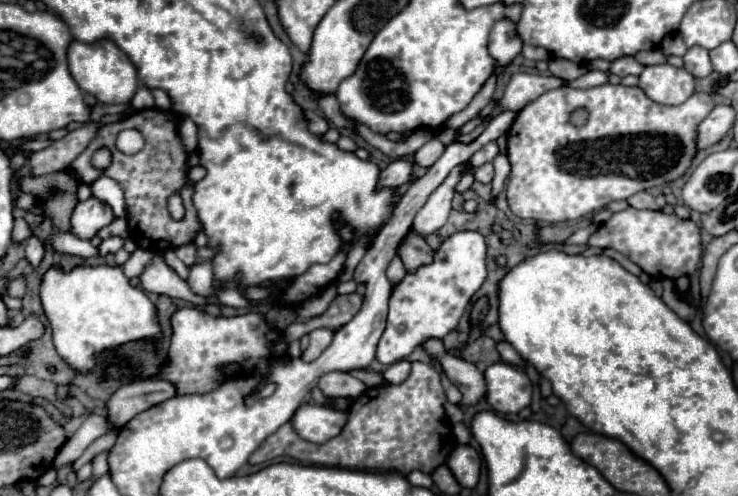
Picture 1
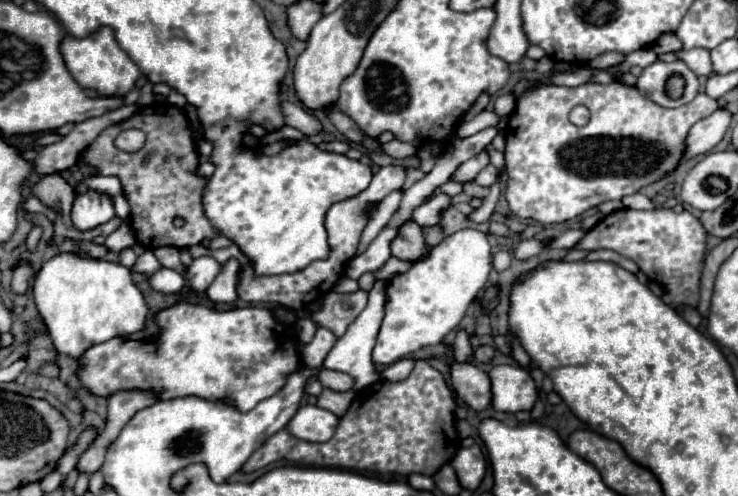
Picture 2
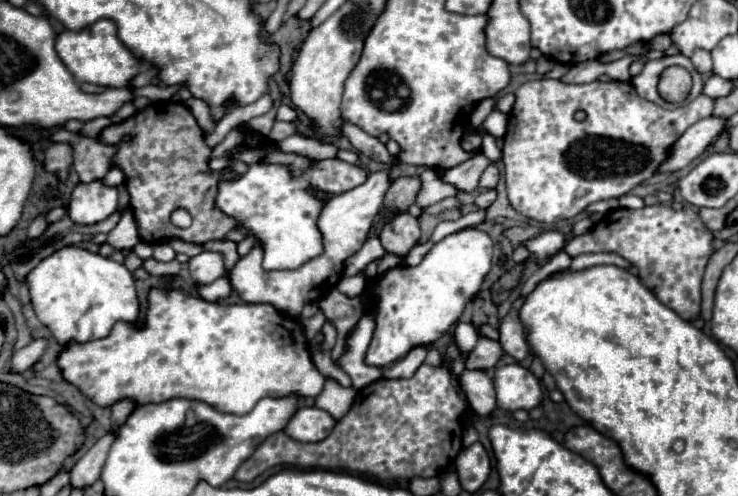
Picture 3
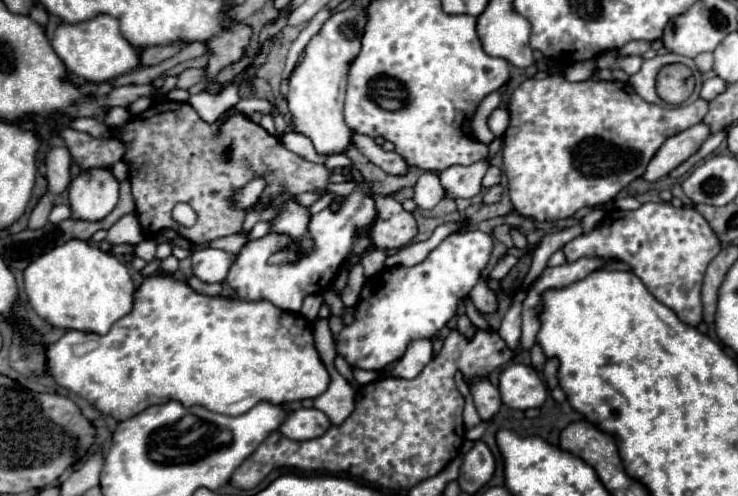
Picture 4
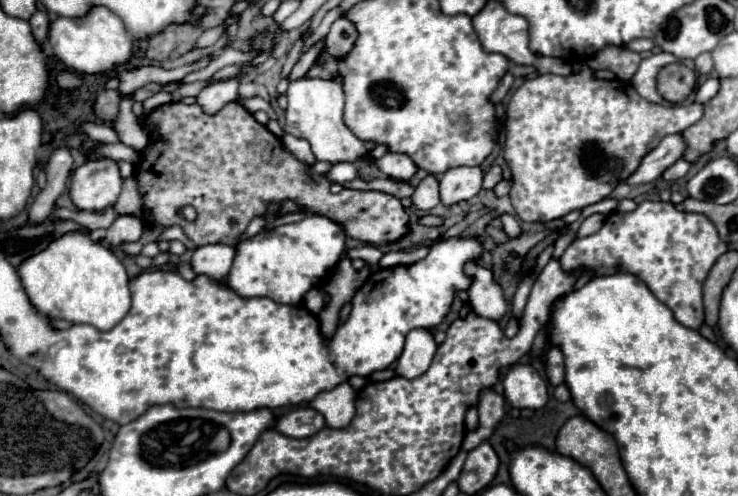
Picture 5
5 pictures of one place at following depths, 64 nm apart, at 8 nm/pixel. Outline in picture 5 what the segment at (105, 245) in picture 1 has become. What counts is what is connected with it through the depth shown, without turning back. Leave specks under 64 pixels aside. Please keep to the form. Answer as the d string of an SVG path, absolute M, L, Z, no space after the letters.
M118 216L108 228L106 242L110 246L120 246L122 242L138 242L144 232L144 226L138 216Z

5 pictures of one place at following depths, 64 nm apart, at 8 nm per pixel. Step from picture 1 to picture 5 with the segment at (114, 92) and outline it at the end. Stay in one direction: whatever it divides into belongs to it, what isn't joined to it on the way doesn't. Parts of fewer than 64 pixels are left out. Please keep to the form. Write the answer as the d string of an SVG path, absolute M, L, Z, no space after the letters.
M104 6L92 8L84 18L58 18L50 26L48 44L64 66L78 74L104 74L114 66L122 66L132 58L132 38L122 20Z

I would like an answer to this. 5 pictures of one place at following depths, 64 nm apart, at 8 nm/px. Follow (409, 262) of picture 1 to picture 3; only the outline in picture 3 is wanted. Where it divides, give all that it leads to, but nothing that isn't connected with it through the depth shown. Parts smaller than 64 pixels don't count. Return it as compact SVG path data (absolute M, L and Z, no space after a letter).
M398 214L390 220L390 224L382 226L380 238L390 254L408 256L408 252L420 242L418 220L410 214Z

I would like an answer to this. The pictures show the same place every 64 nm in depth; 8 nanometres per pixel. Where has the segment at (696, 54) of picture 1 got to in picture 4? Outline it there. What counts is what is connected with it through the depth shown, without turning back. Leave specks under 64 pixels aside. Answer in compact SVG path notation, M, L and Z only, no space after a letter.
M710 52L698 54L698 56L694 58L694 62L696 62L696 68L698 68L702 74L706 74L706 72L712 70L712 54L710 54Z

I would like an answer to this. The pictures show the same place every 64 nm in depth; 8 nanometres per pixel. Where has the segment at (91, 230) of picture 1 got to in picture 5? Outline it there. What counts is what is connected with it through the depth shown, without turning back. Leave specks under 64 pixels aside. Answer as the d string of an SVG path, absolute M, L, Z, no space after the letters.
M88 160L72 172L70 198L78 210L102 212L116 204L122 176L114 160Z

